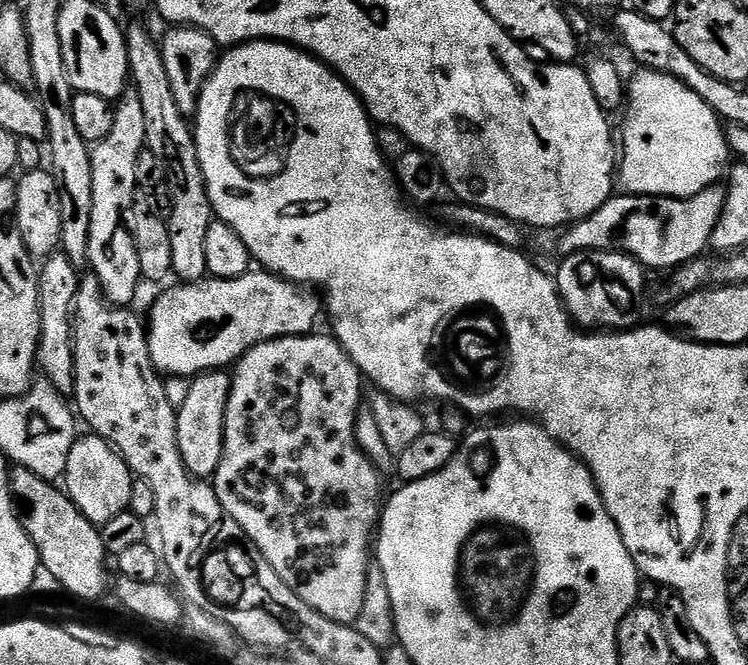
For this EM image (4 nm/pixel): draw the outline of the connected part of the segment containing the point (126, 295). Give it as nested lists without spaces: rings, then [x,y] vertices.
[[[135,94],[125,95],[115,105],[115,110],[114,130],[110,130],[110,134],[106,134],[106,138],[99,140],[92,148],[94,210],[90,213],[88,263],[91,271],[100,279],[108,301],[117,306],[128,306],[133,303],[131,300],[142,285],[138,250],[134,250],[134,238],[126,217],[138,196],[136,167],[140,152],[146,147],[146,118],[142,114],[142,102]]]

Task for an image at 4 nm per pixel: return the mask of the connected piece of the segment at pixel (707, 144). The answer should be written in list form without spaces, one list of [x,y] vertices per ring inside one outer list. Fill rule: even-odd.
[[[640,70],[626,88],[626,113],[628,117],[624,120],[624,148],[622,144],[622,159],[618,164],[618,184],[620,184],[625,193],[629,196],[677,196],[678,199],[686,198],[698,194],[706,188],[713,187],[717,183],[716,180],[720,176],[720,167],[724,163],[727,165],[730,160],[728,151],[728,138],[725,129],[722,127],[722,121],[716,115],[715,110],[706,102],[702,102],[702,98],[698,98],[698,94],[694,94],[694,90],[690,90],[682,82],[678,82],[678,78],[674,78],[665,72],[653,72],[651,70]]]

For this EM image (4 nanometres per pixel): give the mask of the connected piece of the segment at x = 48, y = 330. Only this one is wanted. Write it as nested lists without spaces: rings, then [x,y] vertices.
[[[57,250],[39,265],[38,302],[40,303],[40,350],[38,366],[43,379],[53,384],[65,398],[71,397],[76,391],[76,363],[74,362],[74,342],[72,341],[72,326],[76,311],[76,299],[82,279],[81,269],[74,266],[74,262],[63,252]]]

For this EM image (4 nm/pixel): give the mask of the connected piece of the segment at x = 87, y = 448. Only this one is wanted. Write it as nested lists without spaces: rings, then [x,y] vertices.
[[[95,434],[87,435],[81,435],[70,450],[70,462],[66,462],[62,484],[74,506],[86,514],[90,523],[99,526],[128,511],[134,477],[128,463],[107,440]]]

